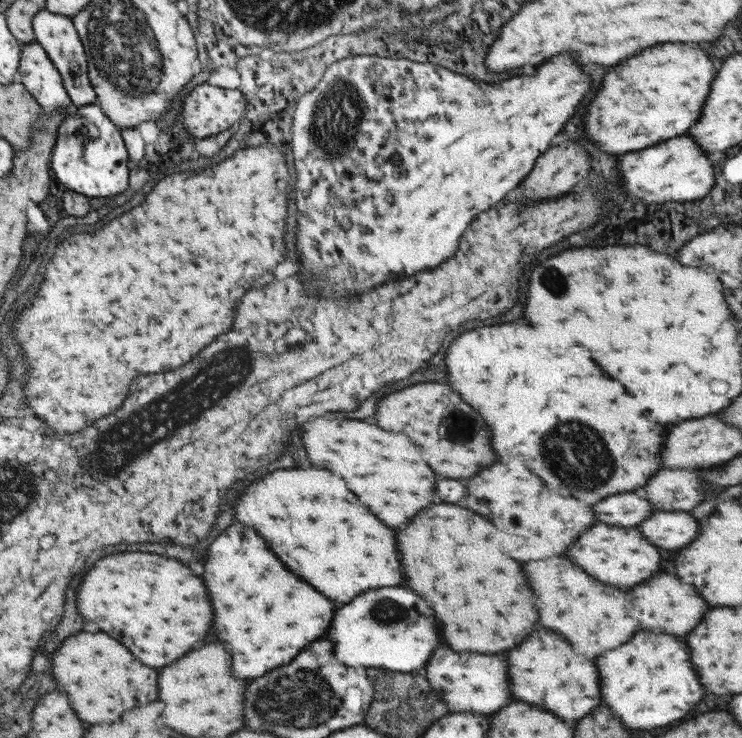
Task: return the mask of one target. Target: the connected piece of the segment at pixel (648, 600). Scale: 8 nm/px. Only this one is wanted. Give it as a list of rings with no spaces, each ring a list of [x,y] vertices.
[[[662,574],[646,580],[644,584],[638,584],[630,590],[630,616],[640,620],[640,628],[646,630],[664,630],[676,636],[684,636],[690,630],[696,628],[696,624],[702,622],[704,614],[710,610],[708,602],[702,600],[702,596],[696,592],[692,584],[682,584],[676,576]]]

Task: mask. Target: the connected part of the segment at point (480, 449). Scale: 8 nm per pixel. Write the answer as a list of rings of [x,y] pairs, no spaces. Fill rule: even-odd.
[[[418,384],[384,398],[376,410],[376,422],[380,428],[402,432],[416,440],[422,446],[422,454],[430,468],[450,479],[468,479],[482,468],[500,461],[496,460],[490,428],[482,422],[482,416],[448,384]]]

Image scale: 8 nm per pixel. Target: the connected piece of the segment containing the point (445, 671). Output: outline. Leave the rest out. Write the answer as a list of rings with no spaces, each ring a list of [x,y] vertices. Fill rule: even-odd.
[[[438,648],[430,666],[426,666],[424,677],[440,693],[443,702],[449,706],[450,713],[472,712],[473,714],[490,715],[516,701],[510,684],[508,684],[508,666],[502,656],[484,656],[470,652],[454,652],[450,648]]]

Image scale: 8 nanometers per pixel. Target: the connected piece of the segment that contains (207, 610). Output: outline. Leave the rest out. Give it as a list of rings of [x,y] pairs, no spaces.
[[[146,552],[112,554],[102,562],[98,560],[92,570],[88,570],[84,584],[78,588],[78,610],[88,622],[96,622],[102,632],[108,632],[116,640],[122,640],[126,648],[134,652],[146,666],[164,668],[188,654],[198,642],[202,642],[214,620],[214,608],[202,578],[194,576],[188,566],[174,558],[164,558]]]

